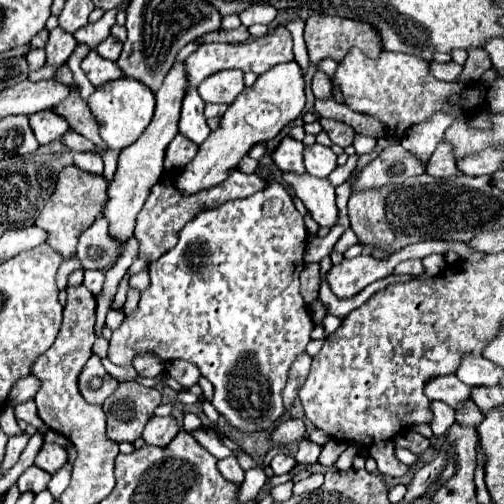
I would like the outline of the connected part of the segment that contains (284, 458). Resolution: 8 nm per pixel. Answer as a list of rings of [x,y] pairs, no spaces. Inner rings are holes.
[[[277,454],[269,466],[273,468],[275,474],[289,474],[297,466],[297,460],[289,454]]]

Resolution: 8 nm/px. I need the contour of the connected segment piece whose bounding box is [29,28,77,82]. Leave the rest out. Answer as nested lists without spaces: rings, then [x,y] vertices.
[[[55,28],[49,32],[49,42],[45,46],[45,52],[47,52],[47,62],[45,66],[41,66],[39,70],[31,72],[29,74],[29,80],[33,82],[39,82],[39,80],[47,80],[47,78],[53,78],[57,68],[63,66],[67,62],[67,58],[73,54],[73,50],[77,48],[77,40],[73,38],[73,34],[61,30],[61,28]]]

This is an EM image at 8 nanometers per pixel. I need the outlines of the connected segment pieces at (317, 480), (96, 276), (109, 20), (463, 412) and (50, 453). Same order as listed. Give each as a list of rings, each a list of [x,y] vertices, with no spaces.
[[[315,472],[315,474],[311,474],[309,478],[299,480],[299,482],[295,484],[295,488],[293,488],[293,494],[313,492],[313,490],[317,490],[321,484],[323,484],[323,474],[321,474],[321,472]]]
[[[85,270],[85,280],[83,286],[97,294],[103,288],[103,272],[101,270]]]
[[[123,4],[123,6],[119,6],[119,8],[113,8],[113,10],[109,10],[109,12],[105,12],[105,16],[101,18],[101,20],[97,20],[95,24],[87,24],[87,26],[83,26],[81,30],[79,30],[79,42],[81,44],[87,44],[89,48],[95,48],[97,44],[101,44],[107,36],[109,36],[109,30],[111,30],[111,26],[115,24],[115,16],[117,16],[117,12],[119,10],[125,10],[127,8],[127,4]]]
[[[467,400],[467,408],[459,408],[459,412],[455,412],[455,418],[467,426],[479,426],[483,414],[479,412],[479,408],[475,408],[475,400]]]
[[[49,442],[43,444],[43,448],[39,450],[39,454],[35,458],[35,466],[43,468],[49,474],[57,472],[65,462],[67,462],[67,452],[61,446],[49,444]]]

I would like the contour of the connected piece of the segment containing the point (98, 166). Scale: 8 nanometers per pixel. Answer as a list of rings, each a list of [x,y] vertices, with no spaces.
[[[75,152],[75,166],[79,166],[81,170],[93,172],[93,174],[103,174],[103,160],[101,154],[97,152]]]

